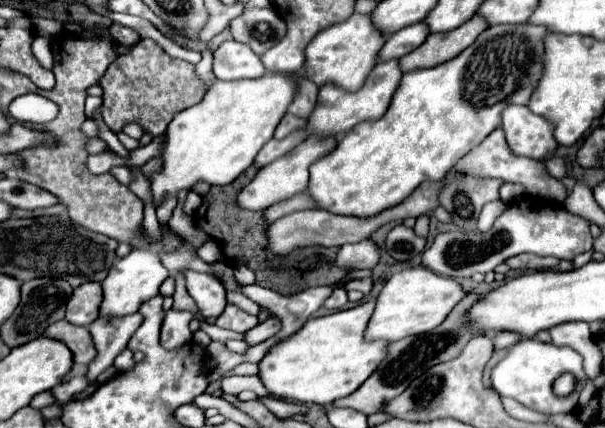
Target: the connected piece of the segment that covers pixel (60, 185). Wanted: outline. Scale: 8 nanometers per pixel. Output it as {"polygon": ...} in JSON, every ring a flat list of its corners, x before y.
{"polygon":[[68,34,66,40,62,40,62,46,56,46,56,42,52,42,52,54,56,68,56,86,50,92,42,92,42,94,54,100,60,106,60,112,56,120,52,120,50,124,38,124,38,126,28,124,28,128,54,136,58,146,36,146,16,152,18,158,22,160,20,168,16,168,16,176,58,196,60,202,68,206,70,218,80,226,92,232,106,234,118,242,128,242,134,246,146,244,148,240,142,232,142,220,144,220,142,200,126,186,122,186,112,174,96,176,90,174,86,168,86,158,88,158,86,142,90,138,80,130,82,122,86,120,84,114,86,90,88,86,98,84,106,68,118,58,118,54,114,52,114,42,100,36,78,38]]}

